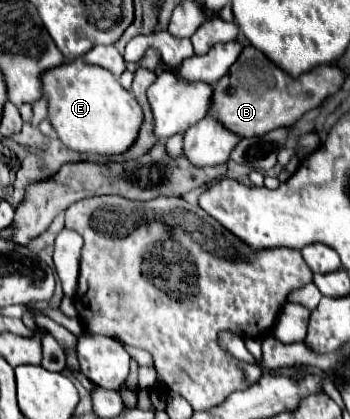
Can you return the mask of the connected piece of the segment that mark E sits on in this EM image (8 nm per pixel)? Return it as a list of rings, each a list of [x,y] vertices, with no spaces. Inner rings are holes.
[[[83,58],[65,62],[41,74],[41,90],[47,98],[49,120],[61,142],[79,152],[121,154],[137,138],[143,112],[129,90],[125,90],[109,70],[87,64]]]

